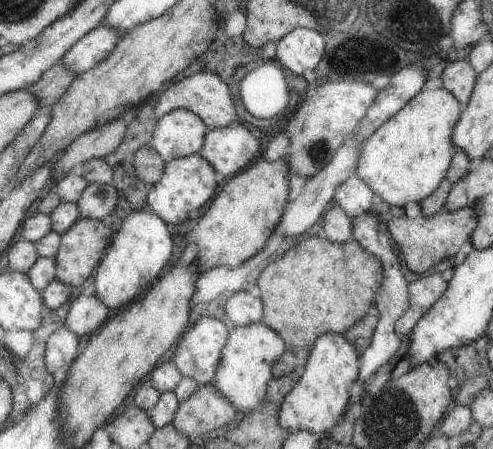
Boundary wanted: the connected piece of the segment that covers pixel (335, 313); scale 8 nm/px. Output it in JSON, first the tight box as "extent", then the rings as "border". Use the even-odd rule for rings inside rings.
{"extent":[256,236,382,376],"border":[[[302,236],[287,249],[281,258],[268,263],[256,279],[262,304],[261,323],[273,330],[284,342],[283,354],[273,363],[272,376],[289,374],[305,364],[309,349],[318,336],[325,332],[344,334],[367,312],[372,311],[372,300],[382,279],[381,264],[375,256],[365,252],[353,239],[334,243],[321,237]]]}

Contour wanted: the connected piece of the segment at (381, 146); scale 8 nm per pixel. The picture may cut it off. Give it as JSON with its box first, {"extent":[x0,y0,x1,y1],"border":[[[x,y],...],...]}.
{"extent":[353,87,462,207],"border":[[[443,87],[430,90],[423,88],[362,142],[353,176],[361,179],[375,195],[391,206],[403,207],[405,202],[421,202],[439,186],[449,168],[449,160],[456,151],[451,144],[451,132],[462,109],[459,101]]]}

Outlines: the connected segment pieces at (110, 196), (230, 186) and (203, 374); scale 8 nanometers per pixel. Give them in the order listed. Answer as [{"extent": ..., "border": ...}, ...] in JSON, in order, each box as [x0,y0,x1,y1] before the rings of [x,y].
[{"extent":[75,183,117,220],"border":[[[88,183],[75,203],[80,218],[101,220],[117,206],[117,192],[110,184]]]},{"extent":[185,157,291,274],"border":[[[283,157],[271,163],[265,158],[257,158],[253,164],[249,164],[245,170],[233,174],[226,184],[219,188],[219,192],[209,202],[207,210],[202,216],[197,218],[197,224],[193,226],[191,232],[185,236],[196,246],[195,264],[197,264],[197,274],[203,274],[211,270],[214,266],[225,266],[225,268],[237,268],[245,260],[251,258],[254,254],[262,250],[265,240],[269,238],[272,231],[282,217],[284,205],[289,201],[291,195],[289,188],[289,170],[287,162]]]},{"extent":[170,317,229,403],"border":[[[201,317],[188,325],[178,338],[174,344],[172,363],[182,377],[177,382],[177,386],[170,391],[177,397],[179,403],[187,400],[197,390],[198,385],[213,383],[213,376],[220,359],[221,349],[227,340],[227,334],[229,334],[229,326],[225,320]]]}]

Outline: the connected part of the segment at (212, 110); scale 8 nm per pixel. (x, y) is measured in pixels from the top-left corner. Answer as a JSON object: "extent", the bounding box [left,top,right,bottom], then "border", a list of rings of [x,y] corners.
{"extent":[153,72,237,129],"border":[[[211,72],[193,73],[182,79],[177,77],[176,80],[164,86],[155,99],[153,116],[161,118],[161,116],[173,109],[193,112],[205,124],[207,129],[229,126],[237,118],[229,88],[217,74]]]}

